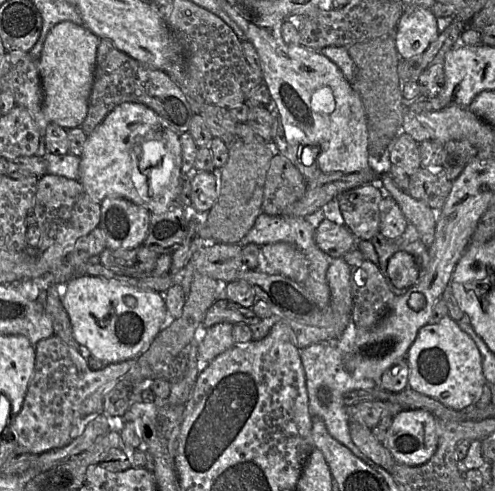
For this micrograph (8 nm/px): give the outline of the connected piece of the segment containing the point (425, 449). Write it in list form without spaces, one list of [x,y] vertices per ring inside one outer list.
[[[403,409],[393,417],[382,444],[397,463],[422,465],[437,449],[437,418],[427,410]]]

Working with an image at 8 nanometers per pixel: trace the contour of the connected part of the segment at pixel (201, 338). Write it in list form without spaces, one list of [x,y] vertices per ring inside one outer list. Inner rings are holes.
[[[222,322],[205,328],[197,338],[199,372],[208,366],[218,355],[235,345],[233,324]]]

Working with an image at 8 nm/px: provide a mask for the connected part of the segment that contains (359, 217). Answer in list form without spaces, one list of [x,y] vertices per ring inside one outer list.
[[[367,183],[338,196],[343,224],[359,240],[371,240],[379,232],[380,203],[384,191],[377,183]]]

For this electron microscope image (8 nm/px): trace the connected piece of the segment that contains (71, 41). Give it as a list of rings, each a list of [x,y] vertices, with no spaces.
[[[70,21],[56,24],[48,33],[38,59],[43,89],[43,110],[49,123],[66,130],[80,127],[88,112],[100,38],[85,26]]]

